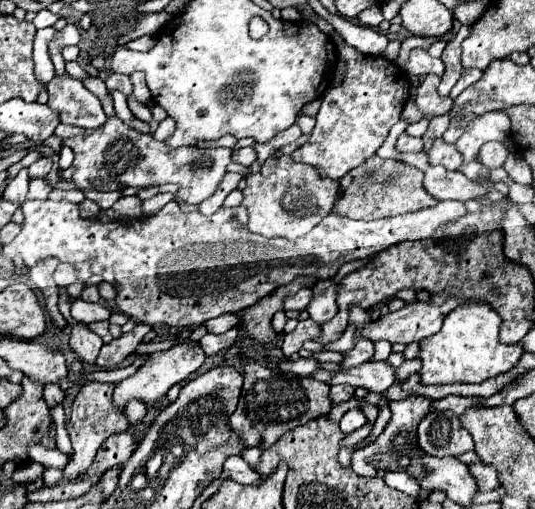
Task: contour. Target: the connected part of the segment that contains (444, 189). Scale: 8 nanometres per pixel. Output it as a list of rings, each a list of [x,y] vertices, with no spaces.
[[[440,165],[426,169],[426,177],[424,177],[422,185],[438,201],[444,201],[444,199],[468,201],[478,195],[486,195],[490,189],[496,189],[502,195],[508,195],[506,183],[496,183],[494,187],[488,187],[484,183],[476,183],[476,181],[466,179],[458,171],[448,171],[446,167],[440,167]]]

